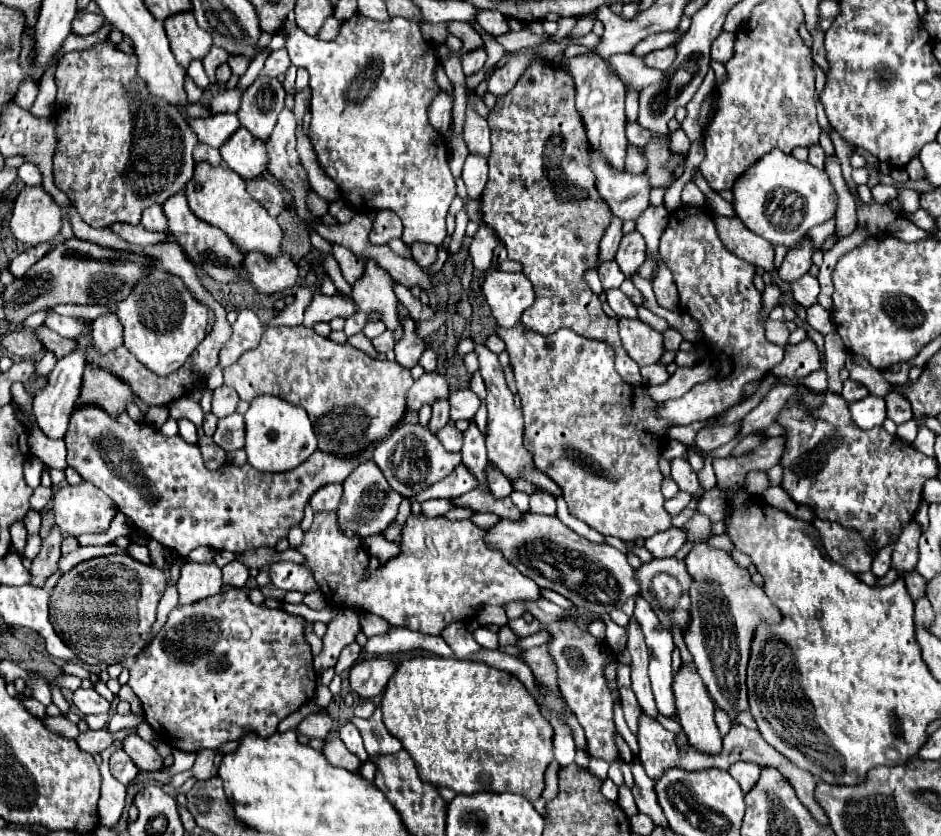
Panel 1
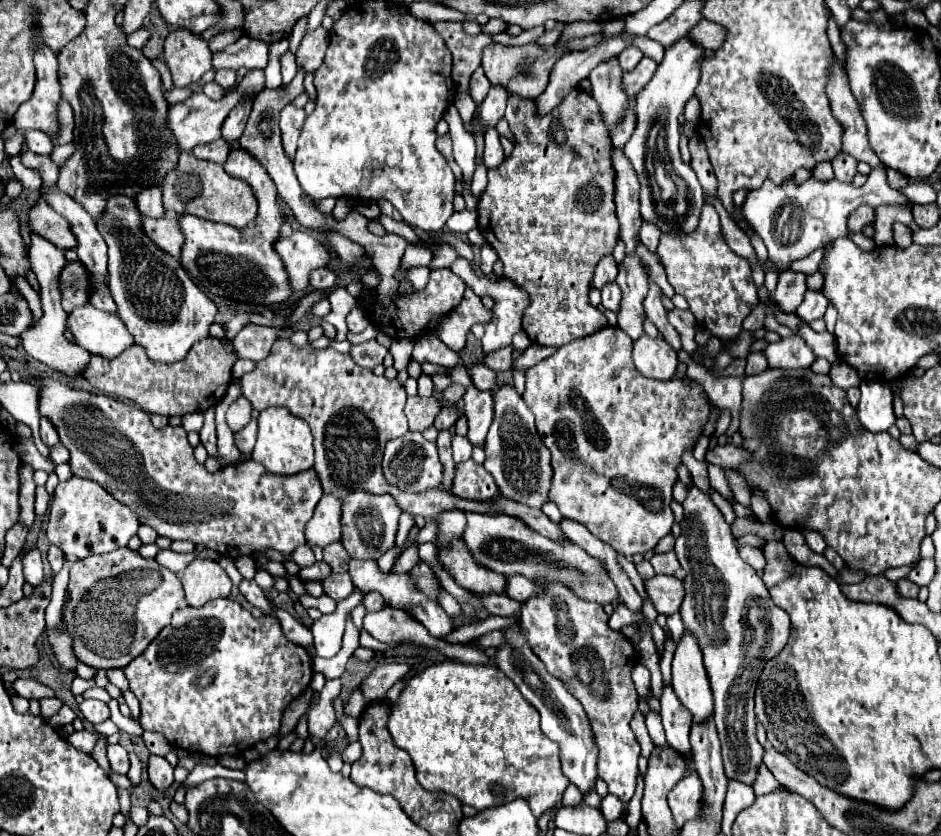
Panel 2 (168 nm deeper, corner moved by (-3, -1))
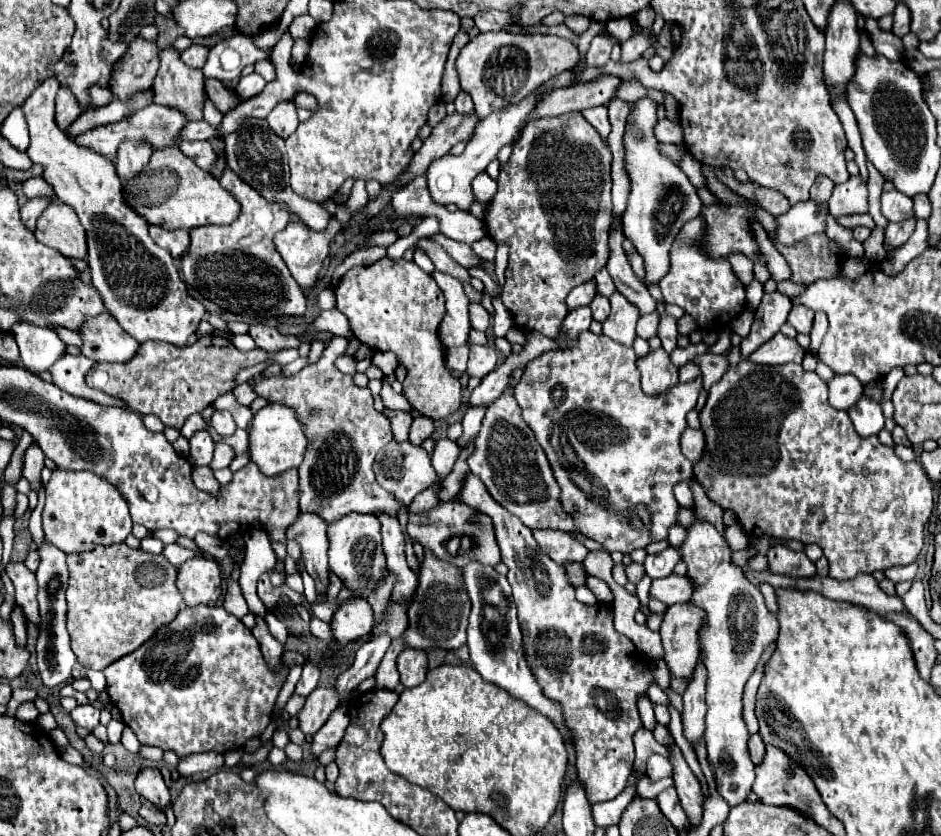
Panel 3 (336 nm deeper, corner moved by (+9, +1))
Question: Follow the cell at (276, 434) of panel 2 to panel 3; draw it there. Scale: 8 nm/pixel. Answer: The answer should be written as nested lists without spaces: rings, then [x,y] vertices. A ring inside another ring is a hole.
[[[271,403],[255,413],[253,429],[249,435],[249,451],[251,461],[255,461],[265,475],[279,475],[287,469],[295,469],[301,465],[307,449],[307,437],[303,433],[301,421],[297,413],[281,403]]]

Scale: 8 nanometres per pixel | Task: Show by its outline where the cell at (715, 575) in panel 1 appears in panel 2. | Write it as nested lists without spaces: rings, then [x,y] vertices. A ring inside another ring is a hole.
[[[691,487],[687,491],[687,499],[683,501],[683,509],[685,509],[685,519],[681,521],[681,535],[677,537],[675,553],[679,557],[681,567],[687,571],[687,579],[683,581],[685,597],[679,607],[679,613],[685,627],[695,635],[703,651],[705,669],[707,669],[713,697],[715,697],[713,717],[719,731],[719,739],[721,739],[725,775],[751,785],[757,773],[757,765],[763,759],[763,747],[759,745],[755,737],[757,719],[753,711],[753,695],[755,695],[757,679],[765,663],[771,657],[775,657],[787,643],[791,621],[789,621],[789,615],[773,603],[765,583],[761,581],[761,577],[757,577],[755,569],[739,557],[739,551],[735,547],[735,537],[731,535],[731,529],[727,521],[723,519],[723,513],[713,505],[711,497],[703,493],[699,487]]]

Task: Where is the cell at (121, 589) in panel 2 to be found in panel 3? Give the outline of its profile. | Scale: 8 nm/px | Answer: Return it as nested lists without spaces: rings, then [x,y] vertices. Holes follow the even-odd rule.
[[[117,543],[67,555],[67,567],[71,573],[67,589],[67,631],[77,661],[87,669],[103,671],[113,661],[133,653],[159,627],[169,625],[183,607],[183,597],[175,585],[177,567],[163,555]]]

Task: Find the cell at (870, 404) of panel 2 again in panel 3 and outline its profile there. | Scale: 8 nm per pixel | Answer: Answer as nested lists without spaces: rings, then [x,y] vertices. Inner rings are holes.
[[[861,397],[861,401],[849,411],[849,417],[851,417],[851,421],[861,437],[879,435],[879,431],[885,425],[881,405],[877,405],[875,401],[871,401],[867,397]]]

